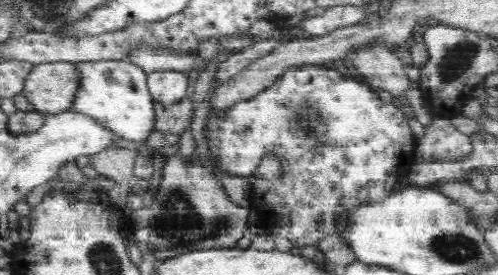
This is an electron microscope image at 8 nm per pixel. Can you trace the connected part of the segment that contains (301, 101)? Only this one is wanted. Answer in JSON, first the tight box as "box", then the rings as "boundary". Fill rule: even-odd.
{"box":[204,62,418,249],"boundary":[[[324,62],[318,66],[314,66],[314,64],[295,66],[279,76],[271,87],[260,90],[258,94],[252,94],[250,98],[240,98],[239,101],[228,102],[228,106],[220,106],[219,102],[216,106],[211,105],[204,122],[207,122],[204,139],[215,166],[228,175],[240,176],[240,178],[248,180],[248,202],[256,212],[259,231],[274,238],[276,248],[298,249],[309,245],[316,246],[320,240],[326,239],[329,235],[346,232],[352,226],[352,213],[358,212],[366,205],[380,204],[387,196],[390,196],[394,190],[394,184],[402,176],[407,176],[412,166],[418,162],[415,151],[418,146],[418,138],[414,137],[414,132],[410,127],[412,121],[410,122],[410,119],[400,109],[399,104],[395,101],[388,102],[380,99],[378,93],[374,92],[373,87],[367,83],[354,80],[354,78],[346,78],[336,68],[326,68]],[[269,152],[273,152],[279,157],[282,173],[276,179],[257,178],[256,168],[264,153]]]}

